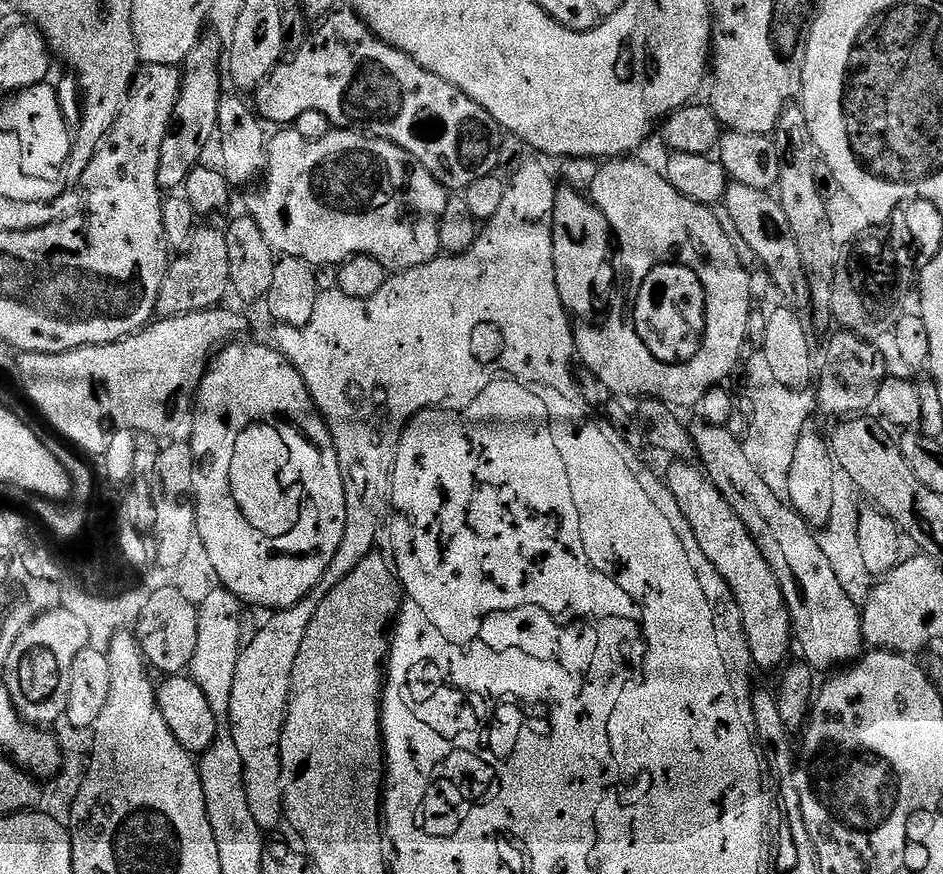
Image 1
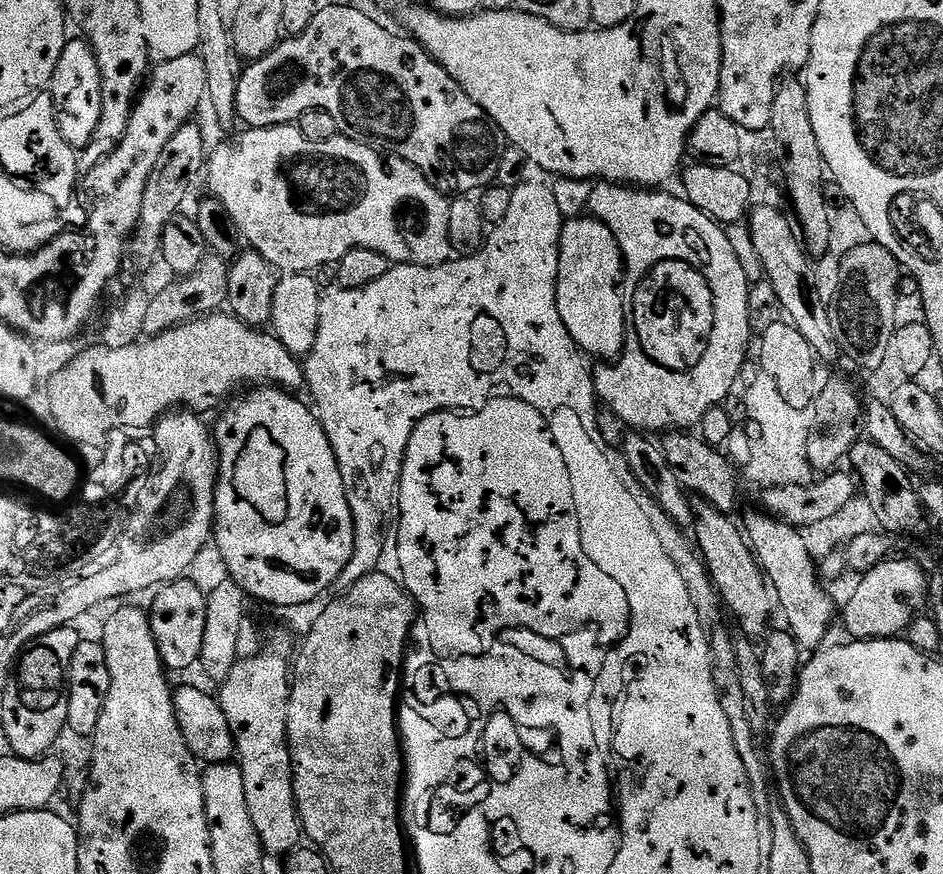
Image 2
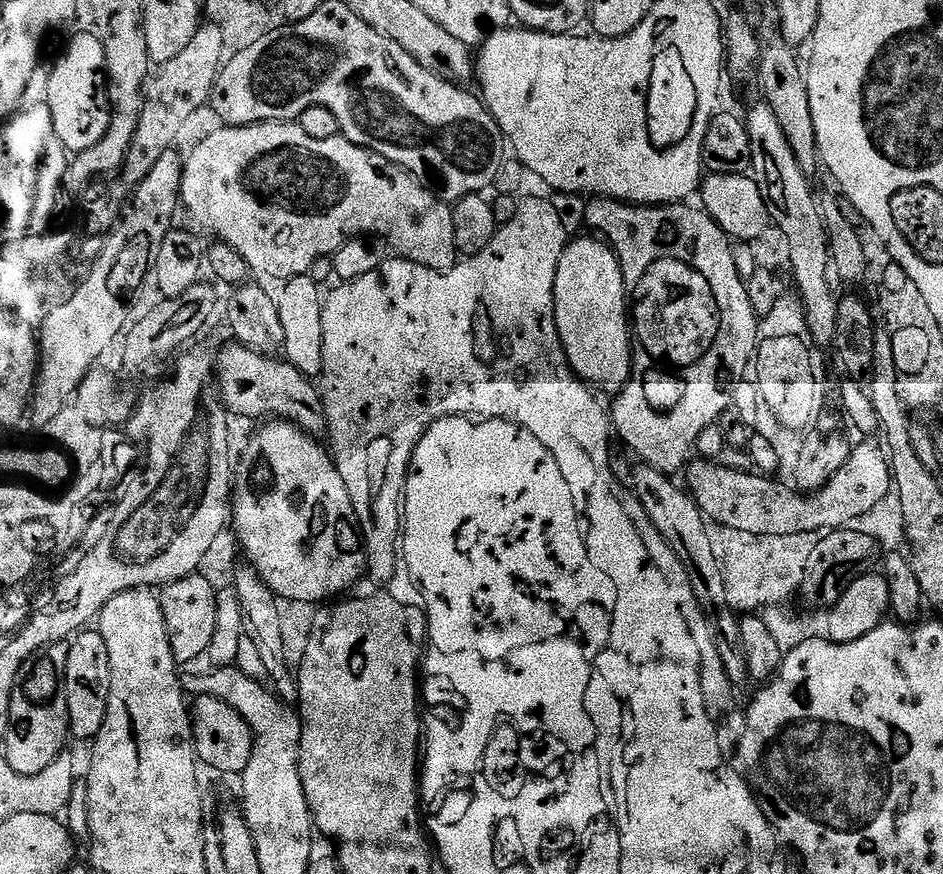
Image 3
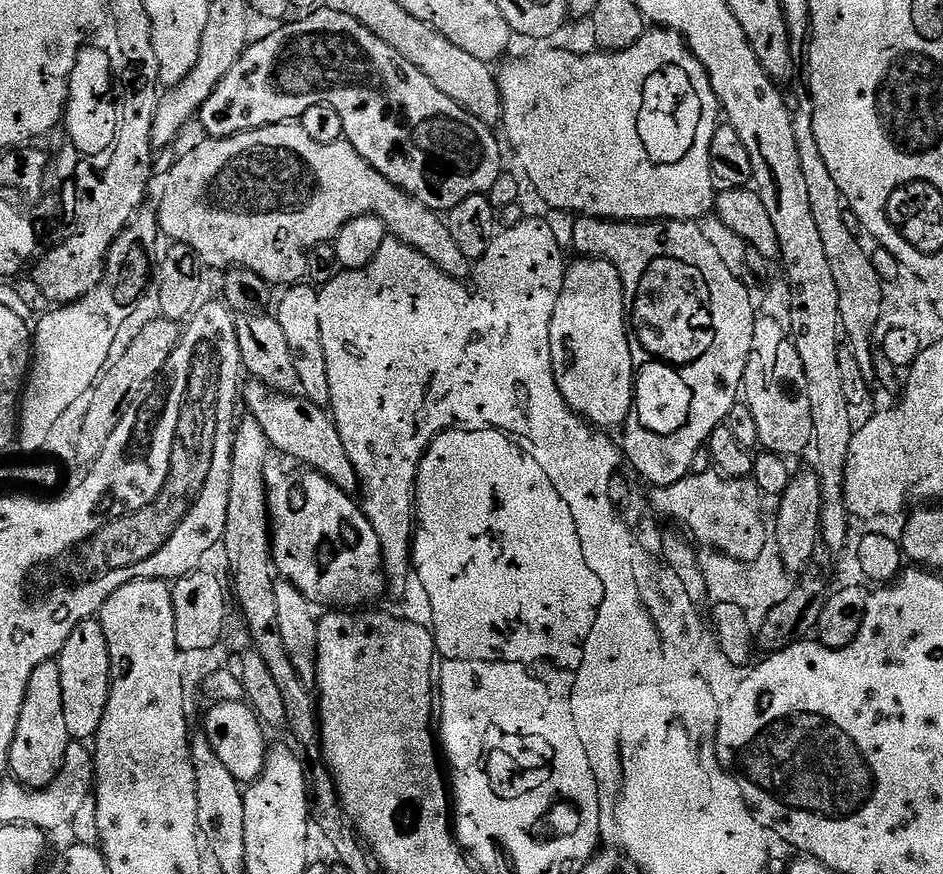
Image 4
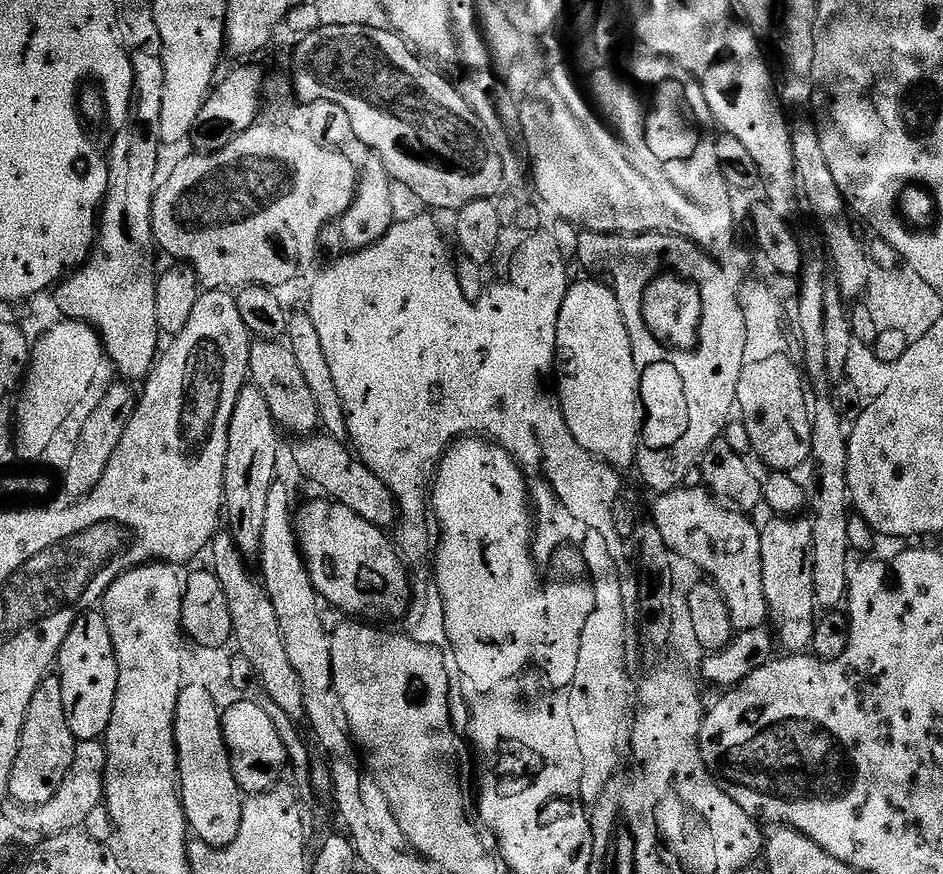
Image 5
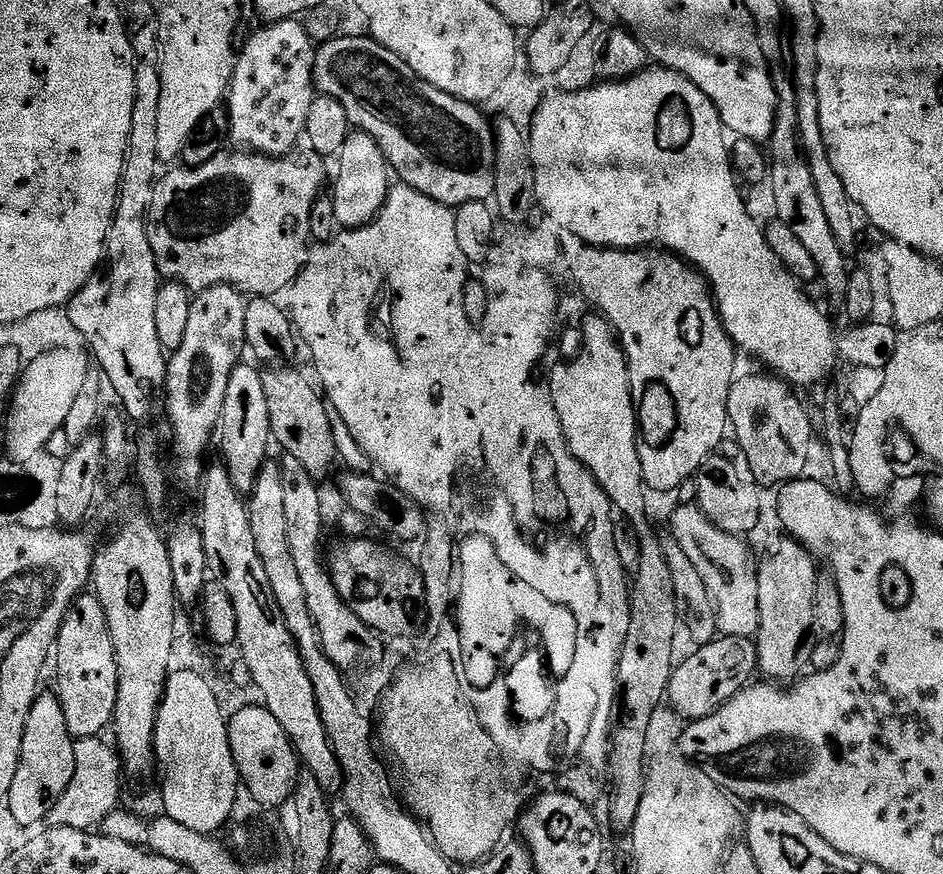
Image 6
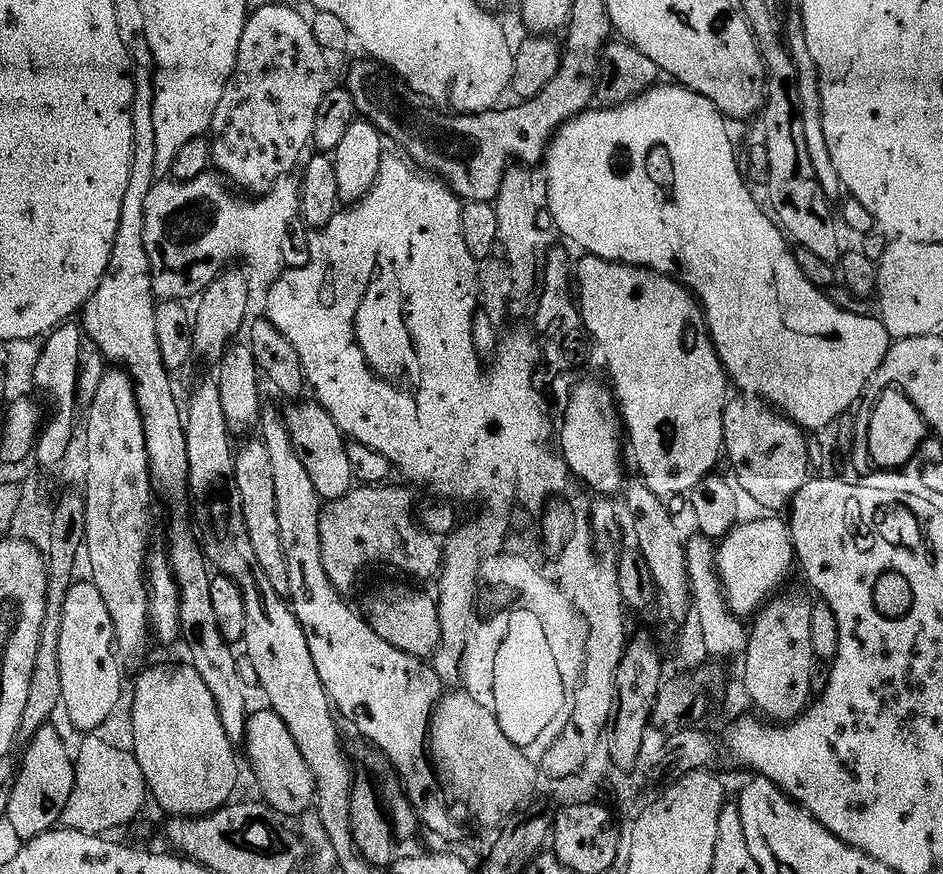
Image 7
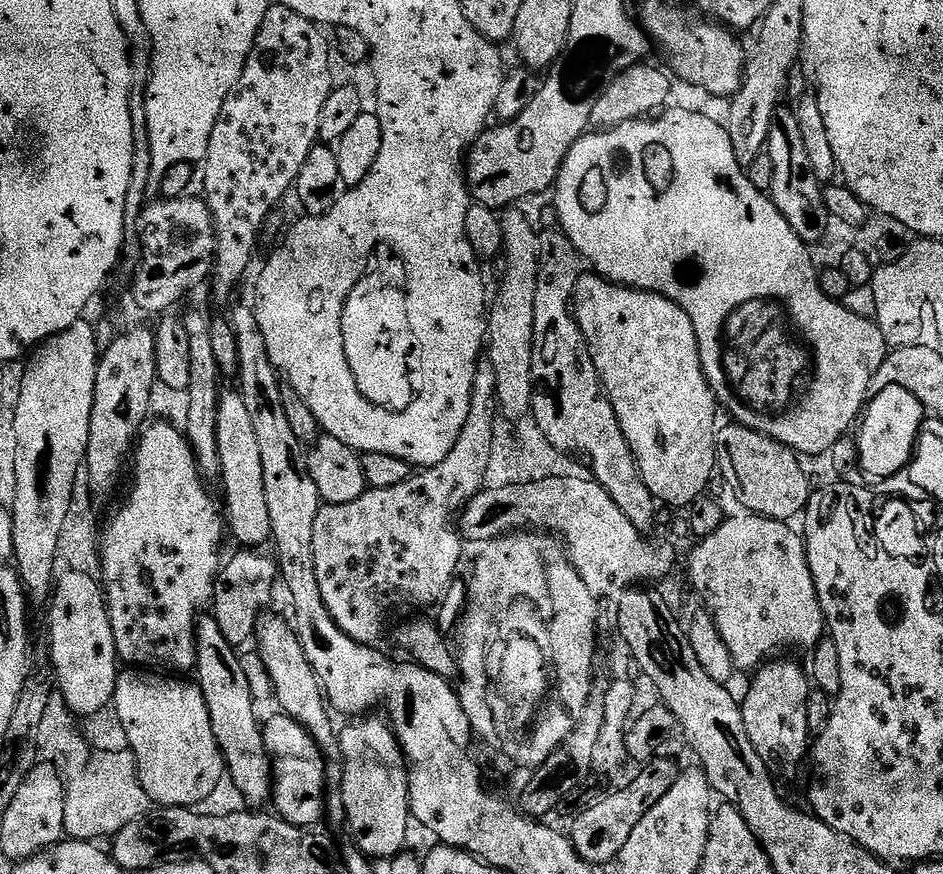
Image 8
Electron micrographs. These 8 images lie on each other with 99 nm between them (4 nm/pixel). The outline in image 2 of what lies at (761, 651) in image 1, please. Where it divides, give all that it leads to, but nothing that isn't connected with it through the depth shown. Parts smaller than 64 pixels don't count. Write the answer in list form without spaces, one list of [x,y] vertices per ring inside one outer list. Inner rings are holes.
[[[703,502],[693,503],[692,515],[694,517],[694,544],[698,555],[708,569],[708,576],[716,588],[723,607],[729,613],[740,619],[739,631],[749,638],[763,637],[769,631],[768,600],[770,604],[770,588],[766,577],[756,563],[751,548],[741,525],[732,521],[731,515],[719,512],[712,504]]]

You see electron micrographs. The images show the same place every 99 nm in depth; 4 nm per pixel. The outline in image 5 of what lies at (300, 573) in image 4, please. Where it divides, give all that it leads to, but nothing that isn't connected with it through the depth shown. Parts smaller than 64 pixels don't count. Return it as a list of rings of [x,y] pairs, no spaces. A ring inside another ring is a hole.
[[[319,498],[313,504],[299,505],[294,516],[296,538],[300,550],[311,574],[312,584],[317,593],[325,601],[328,600],[336,608],[341,608],[348,616],[361,616],[364,620],[395,620],[406,609],[412,598],[413,581],[410,579],[410,569],[402,559],[393,537],[387,531],[370,522],[366,518],[358,518],[354,510],[337,504],[328,498]]]

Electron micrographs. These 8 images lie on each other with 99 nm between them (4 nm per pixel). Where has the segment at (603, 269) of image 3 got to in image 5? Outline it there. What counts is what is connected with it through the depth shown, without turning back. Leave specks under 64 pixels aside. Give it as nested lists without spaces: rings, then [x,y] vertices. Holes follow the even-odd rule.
[[[584,278],[569,287],[558,311],[557,344],[554,367],[554,388],[558,393],[560,413],[564,416],[574,442],[596,459],[617,470],[631,469],[636,462],[636,446],[640,442],[642,405],[640,402],[640,372],[634,362],[630,334],[622,318],[620,299],[607,283]]]

